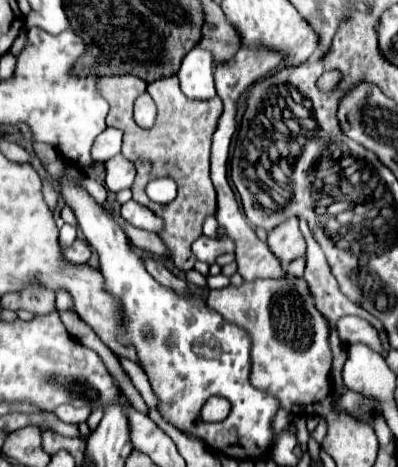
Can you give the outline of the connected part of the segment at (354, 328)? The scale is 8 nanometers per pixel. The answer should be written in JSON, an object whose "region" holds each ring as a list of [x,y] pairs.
{"region":[[[347,315],[347,317],[339,319],[337,329],[339,329],[339,337],[345,345],[351,345],[351,343],[359,341],[359,343],[369,345],[375,351],[381,351],[377,329],[369,321],[361,319],[357,315]]]}

